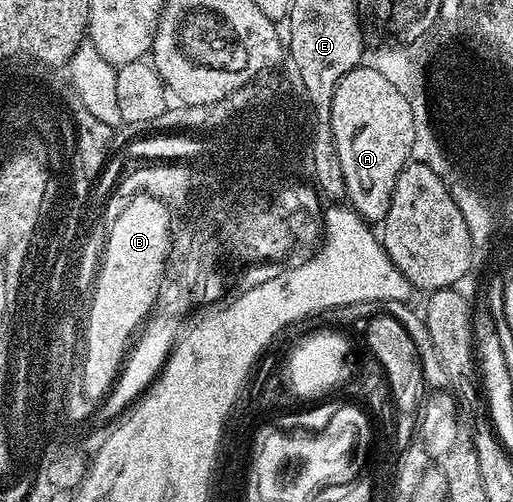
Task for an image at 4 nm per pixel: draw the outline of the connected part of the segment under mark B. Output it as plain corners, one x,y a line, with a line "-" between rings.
139,195
129,202
114,224
115,230
109,230
104,242
108,260
102,265
101,290
94,298
95,316
92,317
92,328
88,328
87,341
92,363
105,362
116,366
116,359
125,357
122,352
125,344
149,319
148,311
155,309
157,289
166,276
164,263
168,260
168,247
172,244
168,231
174,228
174,216
158,197

